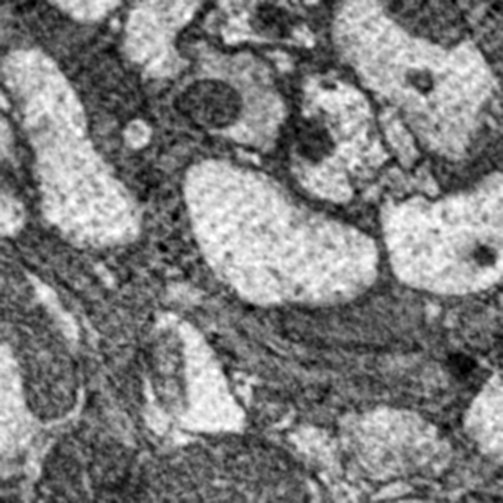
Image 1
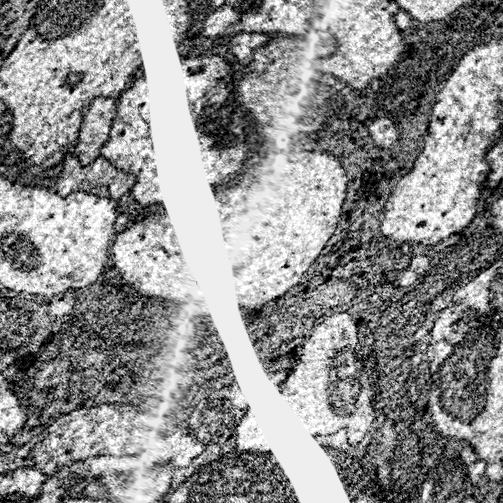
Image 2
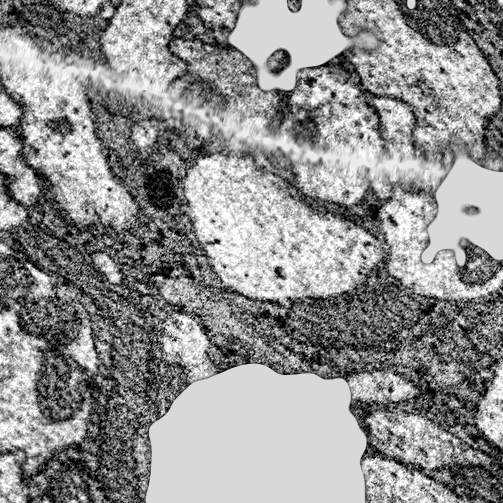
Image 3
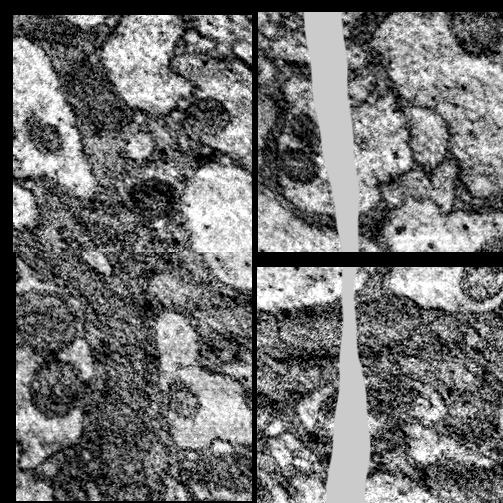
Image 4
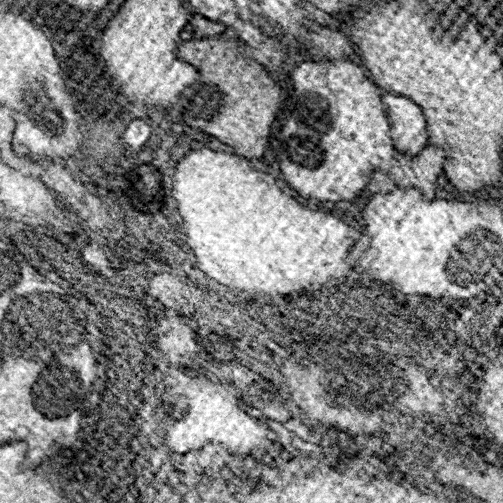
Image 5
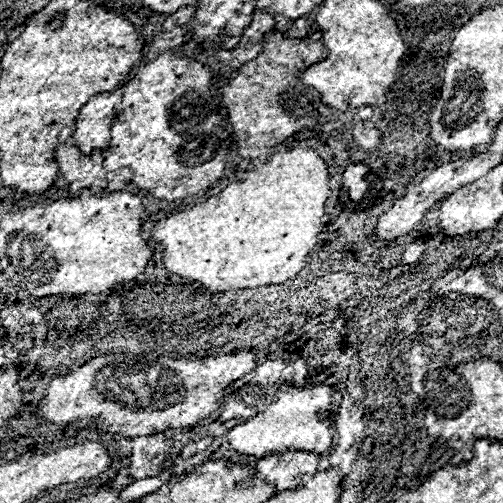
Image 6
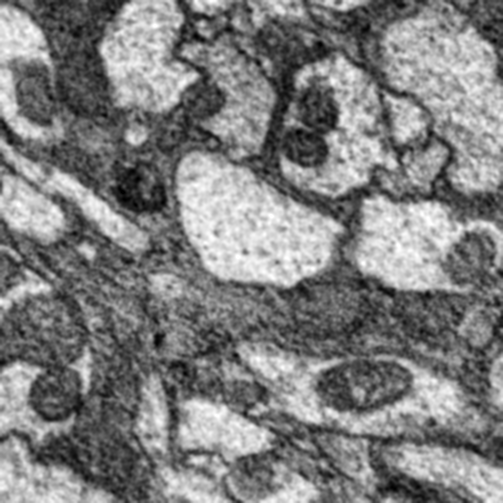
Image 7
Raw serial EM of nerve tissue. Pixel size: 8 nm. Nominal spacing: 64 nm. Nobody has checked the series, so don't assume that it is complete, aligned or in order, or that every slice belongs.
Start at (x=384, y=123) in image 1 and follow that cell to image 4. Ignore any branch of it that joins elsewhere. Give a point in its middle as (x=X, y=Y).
(x=429, y=133)

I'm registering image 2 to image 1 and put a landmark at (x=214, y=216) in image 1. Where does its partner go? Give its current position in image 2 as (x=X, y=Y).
(x=311, y=213)

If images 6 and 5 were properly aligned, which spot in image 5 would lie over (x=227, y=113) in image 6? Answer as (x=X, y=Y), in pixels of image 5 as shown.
(x=275, y=113)

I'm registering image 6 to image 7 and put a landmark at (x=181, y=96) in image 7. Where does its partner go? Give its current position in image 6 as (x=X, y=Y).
(x=321, y=96)

